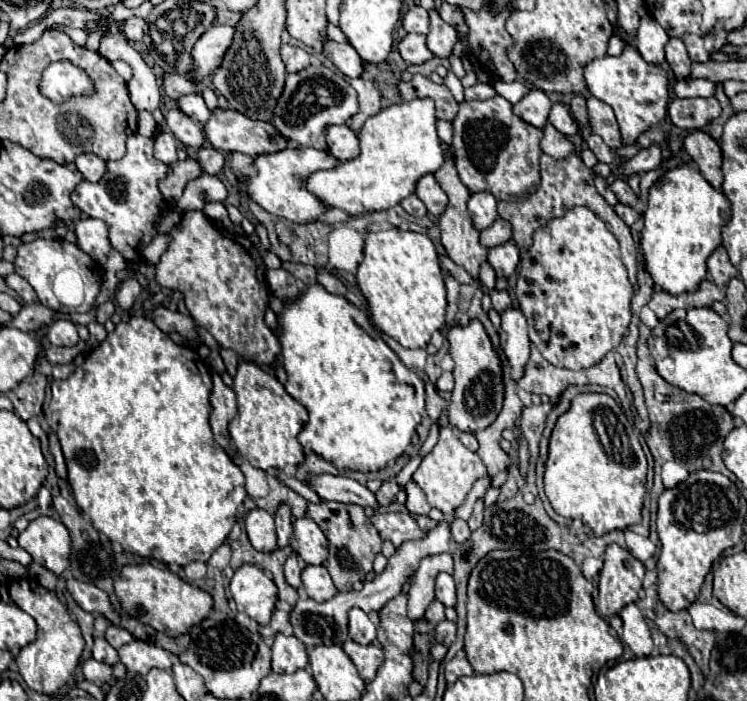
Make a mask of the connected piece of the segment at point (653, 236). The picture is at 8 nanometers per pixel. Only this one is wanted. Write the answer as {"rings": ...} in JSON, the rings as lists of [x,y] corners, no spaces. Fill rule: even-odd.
{"rings":[[[683,163],[675,169],[669,169],[651,189],[647,197],[647,211],[643,213],[643,231],[641,231],[641,249],[645,257],[647,271],[651,279],[669,293],[685,293],[695,291],[697,285],[707,275],[707,257],[721,245],[721,227],[723,227],[723,213],[731,213],[729,199],[723,191],[715,189],[705,177],[689,163]]]}

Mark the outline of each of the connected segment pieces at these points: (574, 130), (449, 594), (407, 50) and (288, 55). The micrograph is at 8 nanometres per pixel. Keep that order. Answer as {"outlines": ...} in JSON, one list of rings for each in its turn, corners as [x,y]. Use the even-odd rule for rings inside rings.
{"outlines":[[[[555,103],[555,105],[553,105],[553,109],[551,109],[551,113],[549,113],[549,121],[553,123],[553,127],[555,127],[557,131],[561,131],[561,133],[567,135],[567,137],[573,137],[573,135],[579,133],[577,121],[571,117],[569,109],[567,109],[565,105],[561,105],[561,103]]],[[[439,573],[437,575],[437,585],[435,585],[435,599],[443,603],[445,607],[455,607],[455,583],[449,573]]],[[[409,33],[405,37],[401,37],[399,53],[407,65],[411,65],[411,63],[419,65],[433,57],[433,53],[425,45],[425,35],[409,35]]],[[[281,45],[281,55],[285,61],[287,73],[299,73],[299,71],[307,69],[309,61],[311,61],[309,53],[305,53],[299,47],[291,47],[291,45]]]]}

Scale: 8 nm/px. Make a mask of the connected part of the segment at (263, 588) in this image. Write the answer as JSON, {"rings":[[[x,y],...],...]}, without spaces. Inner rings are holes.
{"rings":[[[241,565],[231,579],[231,597],[237,611],[247,613],[259,625],[267,625],[277,601],[275,583],[255,565]]]}

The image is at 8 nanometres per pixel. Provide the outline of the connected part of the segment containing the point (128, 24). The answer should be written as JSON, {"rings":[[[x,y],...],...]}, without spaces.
{"rings":[[[131,17],[123,25],[123,33],[129,41],[141,41],[143,29],[145,29],[145,19],[141,19],[141,17]]]}

